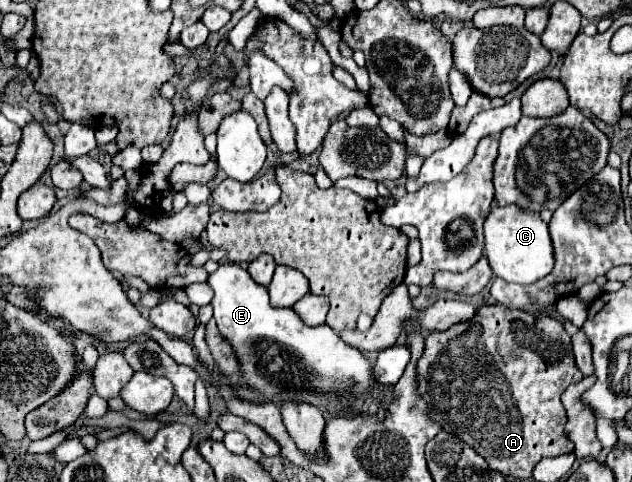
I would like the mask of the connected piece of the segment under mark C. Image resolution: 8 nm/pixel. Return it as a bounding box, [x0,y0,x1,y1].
[485,204,553,284]

